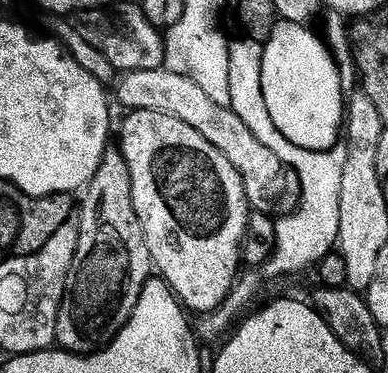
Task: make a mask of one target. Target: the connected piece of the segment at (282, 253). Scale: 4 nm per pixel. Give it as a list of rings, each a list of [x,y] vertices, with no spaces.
[[[246,36],[232,37],[228,44],[228,105],[238,114],[253,137],[271,150],[282,165],[297,172],[298,203],[290,213],[280,215],[275,221],[274,249],[263,266],[271,276],[295,272],[309,262],[318,263],[336,245],[339,230],[339,193],[344,160],[343,143],[338,142],[324,152],[312,152],[295,146],[279,134],[263,102],[260,88],[262,50],[264,45]]]

